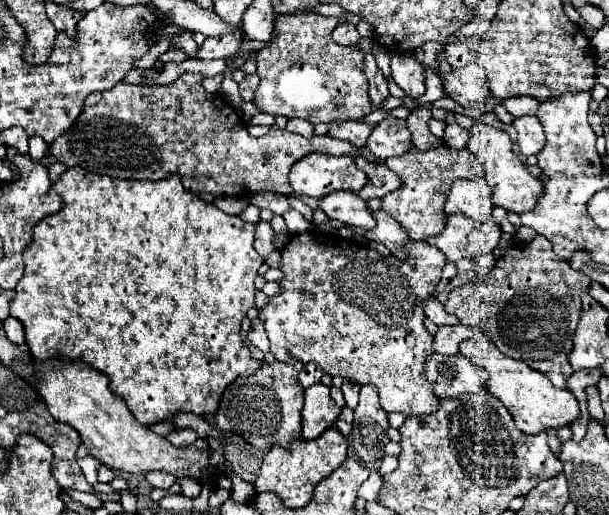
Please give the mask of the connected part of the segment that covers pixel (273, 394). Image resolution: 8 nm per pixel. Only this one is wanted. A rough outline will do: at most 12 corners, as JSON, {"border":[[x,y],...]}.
{"border":[[302,362],[263,363],[216,426],[258,450],[302,438]]}

